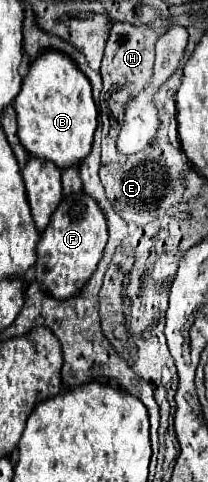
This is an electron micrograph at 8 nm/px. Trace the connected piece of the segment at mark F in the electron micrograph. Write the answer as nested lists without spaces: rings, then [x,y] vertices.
[[[83,190],[65,196],[57,210],[53,212],[49,226],[45,228],[37,244],[35,262],[37,282],[43,284],[53,298],[65,300],[75,296],[97,268],[105,244],[107,244],[107,224],[97,202]]]

